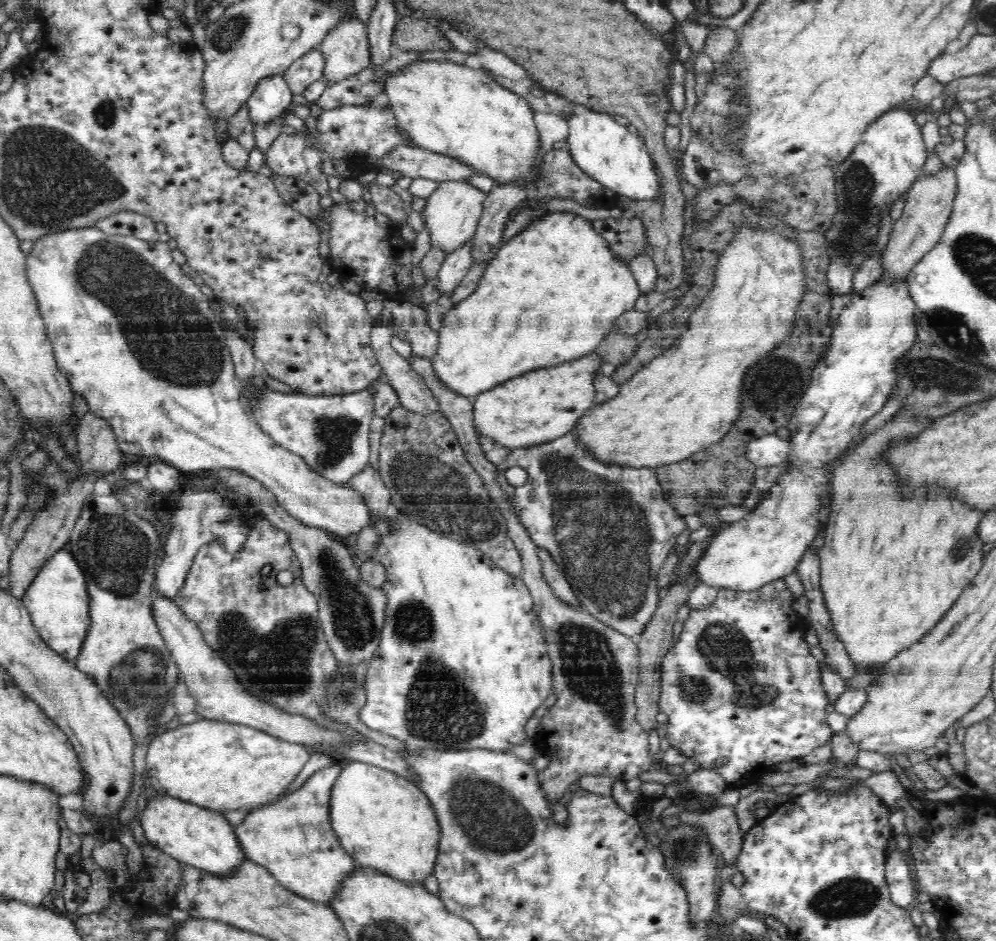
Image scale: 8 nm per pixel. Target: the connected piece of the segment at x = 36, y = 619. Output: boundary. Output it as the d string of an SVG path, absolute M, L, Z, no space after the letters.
M67 548L58 550L44 563L21 601L42 640L67 661L76 662L89 630L89 598L84 573Z

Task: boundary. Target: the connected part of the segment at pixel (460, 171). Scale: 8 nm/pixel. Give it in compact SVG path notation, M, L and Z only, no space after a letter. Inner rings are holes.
M394 146L394 150L381 159L374 162L374 169L388 168L396 170L403 176L410 178L427 178L428 180L466 181L470 176L476 176L472 167L454 160L444 154L428 151L418 146Z

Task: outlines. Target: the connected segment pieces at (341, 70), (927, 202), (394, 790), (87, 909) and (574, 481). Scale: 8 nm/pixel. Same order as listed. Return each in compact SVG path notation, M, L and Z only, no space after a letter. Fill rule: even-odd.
M353 15L332 28L317 48L324 55L322 74L327 84L340 82L370 67L367 28Z
M943 166L935 175L919 176L916 184L909 188L903 213L898 220L893 221L889 241L881 251L881 274L906 276L912 267L940 242L948 219L951 218L956 189L955 169L951 166Z
M348 761L332 787L329 807L331 827L356 867L369 867L396 880L420 883L433 876L442 832L431 801L412 781L376 765Z
M82 836L82 847L80 849L80 859L82 872L88 874L91 878L91 885L86 889L86 900L82 902L81 910L72 915L73 918L84 913L98 913L109 911L112 903L111 890L108 876L92 859L92 852L97 844L99 844L97 836Z
M572 430L572 432L546 443L510 449L508 456L502 460L502 464L496 465L496 477L498 477L498 483L501 484L505 496L509 497L513 514L516 514L516 518L520 519L520 524L524 525L524 530L528 532L529 538L532 539L537 548L544 549L552 555L554 562L561 568L561 571L571 583L576 600L579 601L579 606L586 613L590 613L594 618L601 620L617 632L637 639L638 636L642 635L642 632L644 632L647 624L653 617L658 602L662 597L660 594L661 590L658 588L658 579L656 579L658 571L663 566L663 562L667 559L667 556L671 553L672 548L674 548L678 535L682 534L682 530L687 528L686 523L684 517L679 515L675 511L675 508L672 508L672 505L664 498L663 489L654 468L620 468L622 466L620 464L600 464L603 461L590 458L590 454L590 452L587 452L586 446L579 444L575 430ZM514 466L519 466L527 472L526 482L522 486L518 486L518 488L510 486L506 482L506 478L504 478L506 470Z

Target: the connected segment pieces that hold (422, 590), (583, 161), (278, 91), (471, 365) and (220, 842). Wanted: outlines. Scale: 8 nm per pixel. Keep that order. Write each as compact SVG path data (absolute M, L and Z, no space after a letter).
M400 512L394 518L394 527L387 535L380 535L379 541L371 548L369 558L385 568L385 581L381 588L387 593L385 621L379 646L374 652L365 675L365 695L367 703L360 709L359 719L370 730L385 732L412 749L434 749L437 751L459 751L480 749L486 751L510 750L514 744L526 742L524 724L530 720L533 712L540 708L551 694L552 667L547 655L547 642L544 641L543 627L539 623L533 598L521 577L510 576L505 570L496 568L491 559L470 544L460 543L447 535L438 533L426 525Z
M585 110L567 116L569 133L566 137L566 151L575 163L594 180L612 190L612 193L634 200L659 199L663 187L659 173L639 134L629 133L627 126L620 125L611 114Z
M283 74L262 79L246 102L251 126L278 120L293 107L292 96L294 93L288 87Z
M557 211L556 214L548 214L548 216L544 214L542 218L532 220L532 223L528 224L526 228L521 229L516 236L512 236L508 242L502 244L496 256L490 260L485 268L474 292L442 314L441 329L437 330L439 334L438 354L431 360L434 375L438 376L438 379L444 383L444 387L450 389L450 391L464 397L475 398L516 376L589 356L590 353L595 353L600 342L606 338L608 333L616 330L617 319L626 311L634 309L634 303L640 295L639 284L636 282L628 264L624 264L621 260L615 258L607 247L606 241L595 231L591 221L582 220L579 215L570 214L569 211L566 211L566 214L560 214L560 211Z
M160 792L146 804L145 811L139 818L149 843L182 865L224 877L247 859L238 843L233 825L219 811Z

